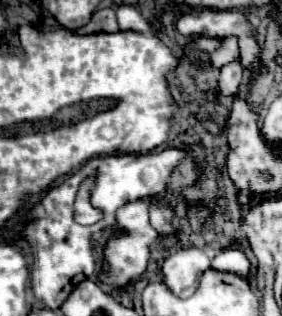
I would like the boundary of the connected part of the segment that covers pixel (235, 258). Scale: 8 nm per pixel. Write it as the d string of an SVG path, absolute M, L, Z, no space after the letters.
M228 247L222 249L214 259L212 259L212 269L216 271L226 271L226 273L236 273L244 279L250 279L252 273L252 261L248 253L240 247Z

